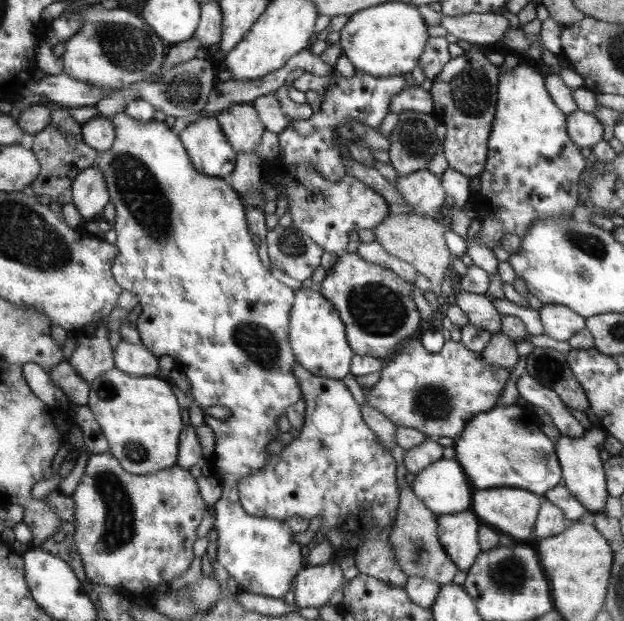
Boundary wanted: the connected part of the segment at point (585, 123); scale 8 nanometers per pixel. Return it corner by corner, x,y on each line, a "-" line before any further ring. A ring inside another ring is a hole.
577,109
567,115
567,134
580,149
591,148
602,140
603,129
594,115

